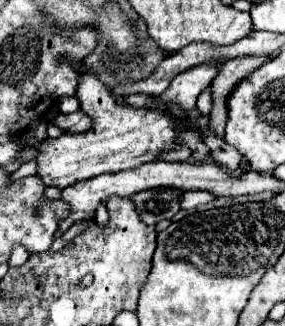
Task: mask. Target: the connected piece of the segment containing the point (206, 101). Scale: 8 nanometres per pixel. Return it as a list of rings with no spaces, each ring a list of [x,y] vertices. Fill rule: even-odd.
[[[204,88],[204,90],[202,90],[202,94],[198,96],[196,108],[198,108],[198,114],[200,114],[200,116],[208,116],[208,114],[210,114],[210,108],[212,108],[212,94],[210,94],[210,88]]]

